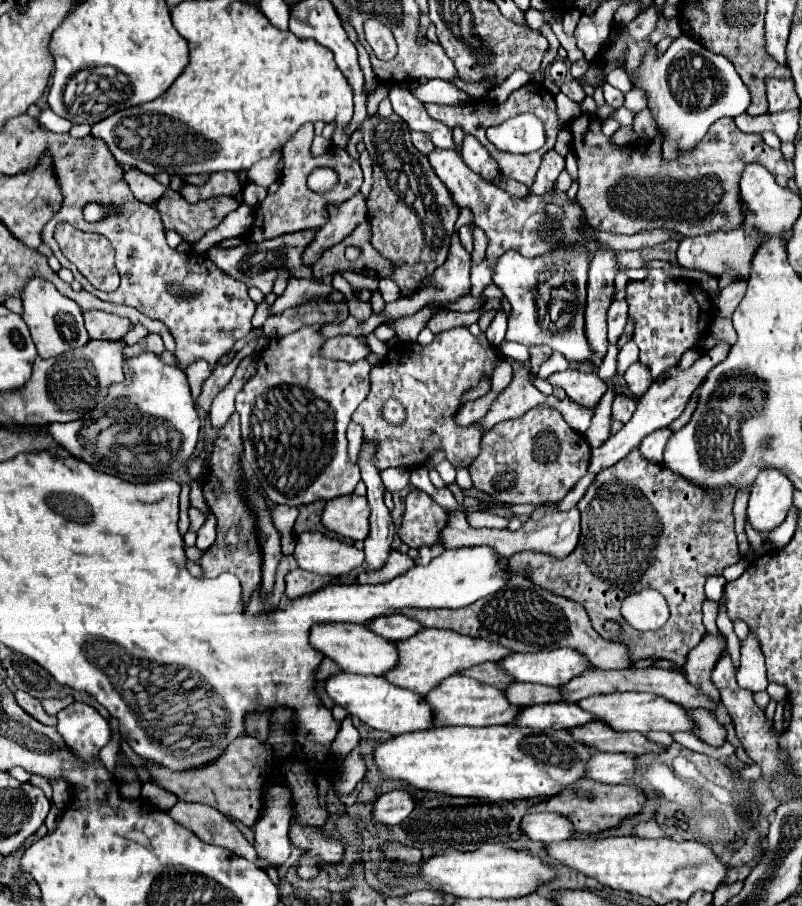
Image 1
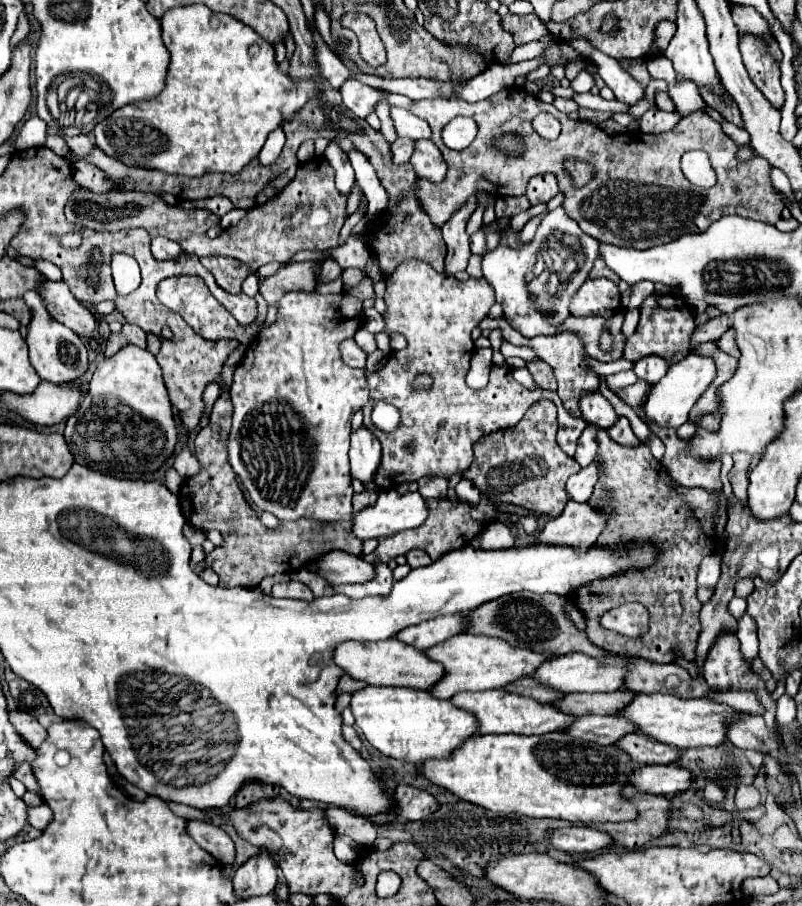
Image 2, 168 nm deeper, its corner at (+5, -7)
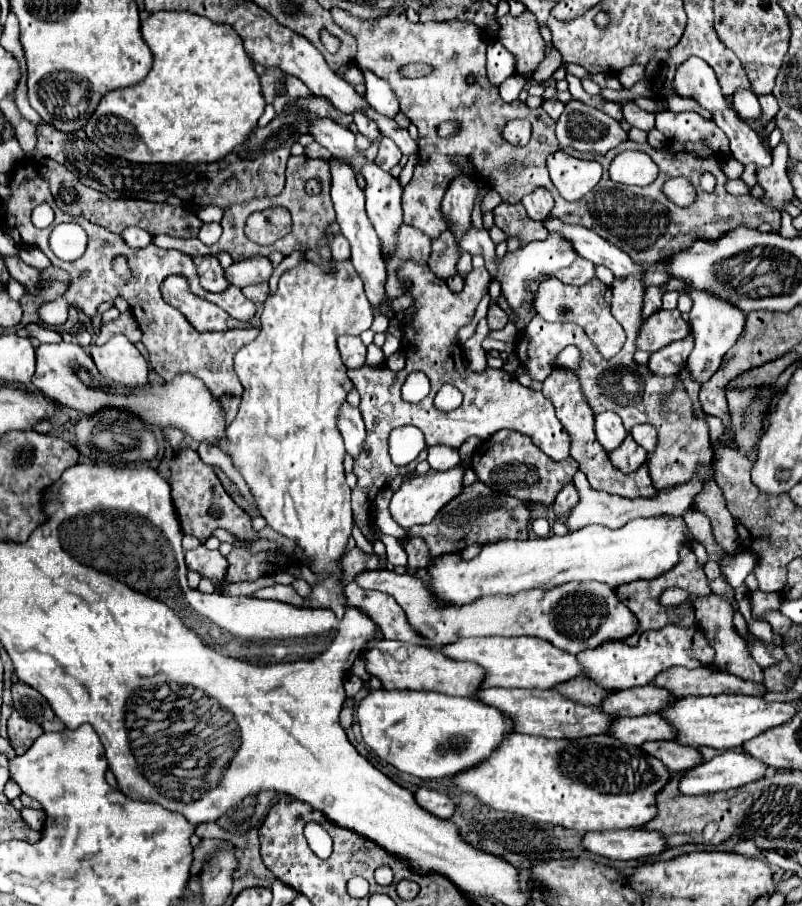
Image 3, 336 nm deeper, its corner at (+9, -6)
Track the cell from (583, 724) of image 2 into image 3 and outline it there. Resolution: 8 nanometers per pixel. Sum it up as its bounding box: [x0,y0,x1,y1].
[608,714,670,746]

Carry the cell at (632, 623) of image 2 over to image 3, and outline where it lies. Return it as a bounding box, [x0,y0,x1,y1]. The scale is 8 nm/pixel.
[354,570,638,654]

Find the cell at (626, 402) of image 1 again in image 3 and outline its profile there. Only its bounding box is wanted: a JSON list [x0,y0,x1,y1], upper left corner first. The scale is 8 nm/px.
[610,434,646,474]

